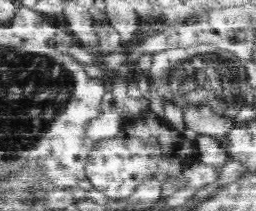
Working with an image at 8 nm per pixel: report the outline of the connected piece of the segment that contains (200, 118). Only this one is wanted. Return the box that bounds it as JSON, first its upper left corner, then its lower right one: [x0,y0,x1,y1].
[182,106,231,143]

